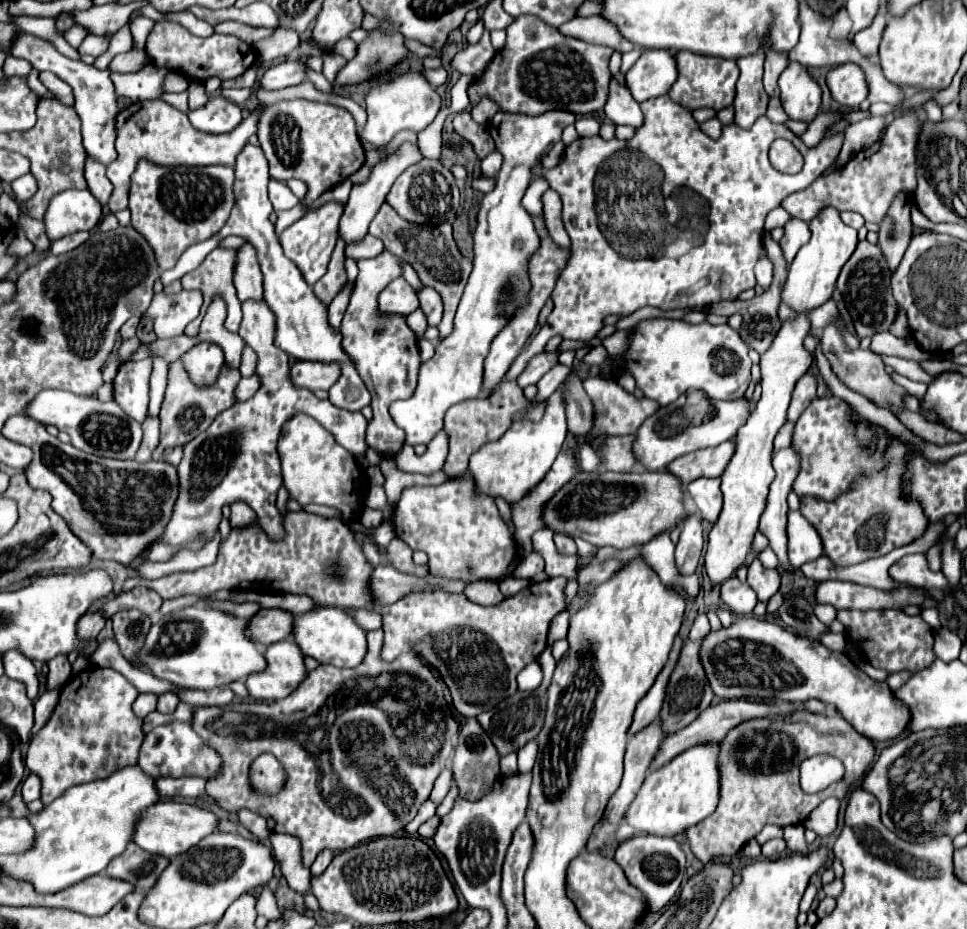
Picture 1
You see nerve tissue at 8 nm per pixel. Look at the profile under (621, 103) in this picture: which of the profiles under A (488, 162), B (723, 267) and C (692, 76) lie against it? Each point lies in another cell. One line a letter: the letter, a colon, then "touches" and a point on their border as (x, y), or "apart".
A: apart
B: touches (643, 116)
C: apart

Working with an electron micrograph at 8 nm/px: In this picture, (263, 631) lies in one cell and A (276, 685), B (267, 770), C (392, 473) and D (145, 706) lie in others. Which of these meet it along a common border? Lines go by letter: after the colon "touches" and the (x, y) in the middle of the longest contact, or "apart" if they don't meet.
A: touches (277, 641)
B: apart
C: apart
D: apart

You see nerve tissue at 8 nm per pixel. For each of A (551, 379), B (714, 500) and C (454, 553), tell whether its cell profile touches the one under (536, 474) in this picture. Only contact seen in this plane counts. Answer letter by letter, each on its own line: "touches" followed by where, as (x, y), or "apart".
A: touches (551, 394)
B: apart
C: touches (482, 493)

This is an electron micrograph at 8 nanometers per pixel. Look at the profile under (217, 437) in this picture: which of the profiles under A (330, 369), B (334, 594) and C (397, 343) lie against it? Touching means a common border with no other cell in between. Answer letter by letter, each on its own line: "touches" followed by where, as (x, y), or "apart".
A: touches (296, 384)
B: touches (268, 534)
C: touches (364, 435)

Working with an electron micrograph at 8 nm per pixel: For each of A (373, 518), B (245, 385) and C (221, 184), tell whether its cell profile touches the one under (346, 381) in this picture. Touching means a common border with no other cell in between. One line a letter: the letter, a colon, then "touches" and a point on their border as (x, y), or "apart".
A: apart
B: apart
C: touches (218, 232)

